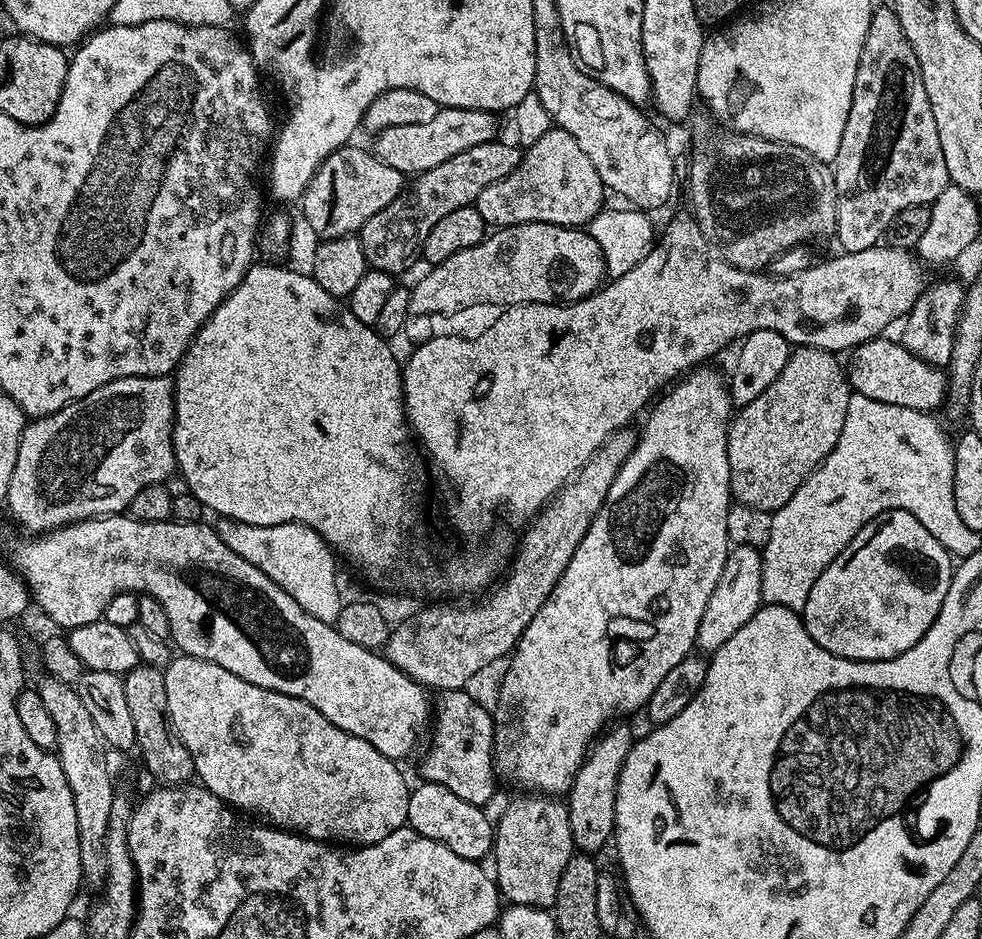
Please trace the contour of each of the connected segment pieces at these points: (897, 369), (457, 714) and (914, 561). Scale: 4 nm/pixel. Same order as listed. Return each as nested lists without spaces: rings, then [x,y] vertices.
[[[877,338],[859,344],[851,353],[852,365],[847,365],[848,383],[855,395],[874,398],[890,406],[906,406],[910,410],[935,413],[948,395],[948,378],[943,367],[927,364],[922,358],[910,354],[899,339]]]
[[[459,688],[449,692],[440,692],[437,700],[435,697],[434,728],[436,724],[436,733],[433,734],[432,741],[429,742],[428,749],[425,750],[424,757],[420,760],[419,779],[430,784],[446,786],[450,794],[458,794],[458,798],[462,798],[465,802],[488,806],[492,795],[496,792],[496,780],[498,781],[496,761],[492,758],[496,722],[493,713],[489,709],[487,712],[470,693],[471,691]]]
[[[906,510],[882,512],[866,526],[862,526],[862,530],[858,530],[858,534],[854,534],[854,538],[846,546],[846,550],[842,550],[842,554],[838,554],[838,558],[834,558],[834,562],[830,562],[830,566],[826,566],[826,570],[822,570],[822,578],[818,578],[818,582],[814,582],[814,590],[810,590],[810,598],[806,598],[806,606],[802,613],[804,625],[810,638],[814,638],[814,642],[818,642],[818,646],[830,650],[830,654],[835,656],[841,656],[847,660],[893,660],[898,654],[910,650],[910,646],[917,644],[922,638],[922,634],[926,634],[926,630],[930,630],[934,618],[938,618],[938,614],[942,610],[946,590],[950,590],[953,571],[953,557],[944,549],[942,542],[938,542],[938,538],[934,538],[934,534],[930,534],[930,530],[926,530],[926,526],[922,526],[922,522],[918,522],[918,518],[914,518],[914,514],[910,514]]]

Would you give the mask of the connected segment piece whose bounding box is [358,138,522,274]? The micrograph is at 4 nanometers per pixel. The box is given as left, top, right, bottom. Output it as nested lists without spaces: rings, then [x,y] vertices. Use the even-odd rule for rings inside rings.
[[[497,138],[490,142],[482,142],[482,146],[470,146],[470,150],[462,150],[462,154],[454,154],[454,158],[442,162],[439,166],[413,175],[405,183],[398,198],[394,198],[394,202],[390,202],[390,206],[378,210],[378,214],[374,214],[374,218],[370,218],[370,222],[366,222],[360,227],[358,233],[360,245],[362,254],[366,254],[369,268],[377,268],[393,274],[406,271],[411,266],[412,259],[421,255],[422,246],[426,242],[426,234],[430,234],[430,230],[434,230],[434,226],[441,218],[446,218],[446,214],[450,214],[450,210],[473,207],[478,194],[482,194],[482,190],[486,190],[486,186],[494,186],[494,182],[506,178],[506,174],[514,174],[514,170],[520,165],[521,149],[512,142],[503,144],[502,140]]]

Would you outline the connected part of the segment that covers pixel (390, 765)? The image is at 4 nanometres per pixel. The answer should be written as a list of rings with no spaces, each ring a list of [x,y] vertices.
[[[177,655],[172,663],[163,669],[163,673],[166,682],[168,714],[176,735],[180,737],[186,750],[190,750],[190,758],[194,762],[196,771],[195,779],[233,809],[244,814],[251,814],[253,817],[267,822],[273,828],[282,828],[301,836],[307,836],[309,840],[339,842],[344,846],[363,846],[382,842],[382,838],[386,838],[386,834],[394,834],[394,830],[407,825],[410,784],[404,781],[404,776],[400,773],[401,765],[395,760],[386,758],[378,750],[374,750],[374,746],[370,746],[370,742],[362,742],[362,738],[358,738],[354,734],[346,734],[346,730],[338,730],[338,726],[334,726],[334,722],[330,722],[325,716],[318,714],[318,710],[314,710],[314,706],[310,706],[290,694],[254,686],[254,682],[246,682],[242,678],[230,674],[230,670],[222,670],[222,666],[218,666],[214,662],[206,662],[193,656]]]

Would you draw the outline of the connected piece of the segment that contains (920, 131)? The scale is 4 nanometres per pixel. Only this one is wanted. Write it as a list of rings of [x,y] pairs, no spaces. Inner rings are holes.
[[[891,7],[873,11],[834,171],[838,206],[834,238],[844,252],[877,247],[894,214],[910,206],[931,206],[950,183],[918,58]]]

